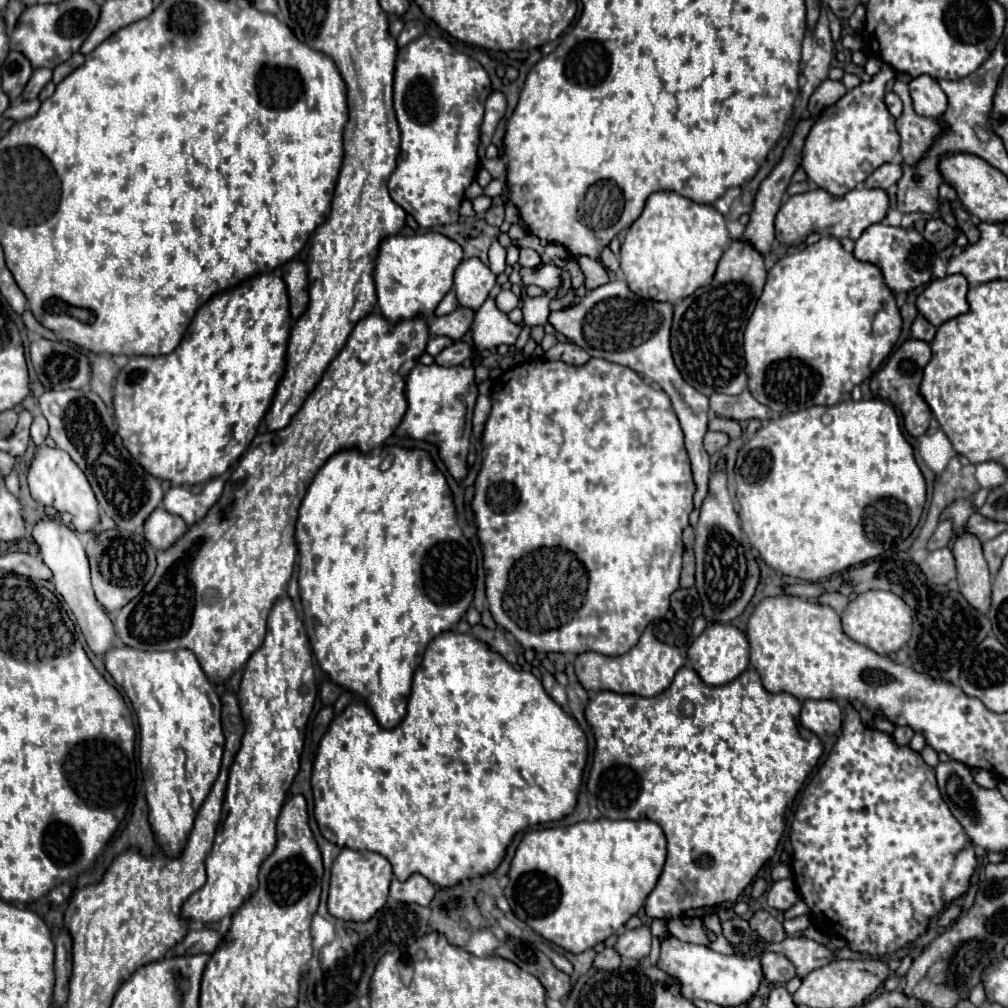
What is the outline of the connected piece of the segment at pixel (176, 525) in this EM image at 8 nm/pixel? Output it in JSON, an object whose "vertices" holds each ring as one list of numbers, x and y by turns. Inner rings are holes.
{"vertices":[[158,507,144,523,144,537,156,551,160,551,168,549,172,541,178,541,184,535,184,529,188,529,188,525,182,517,170,515,164,507]]}

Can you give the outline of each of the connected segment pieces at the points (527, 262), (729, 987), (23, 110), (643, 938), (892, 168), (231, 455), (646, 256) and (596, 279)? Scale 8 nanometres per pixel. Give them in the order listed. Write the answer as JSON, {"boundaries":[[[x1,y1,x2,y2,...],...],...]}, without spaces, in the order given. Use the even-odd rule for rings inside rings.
{"boundaries":[[[520,248,518,263,522,267,530,267,532,269,532,267,540,265,540,255,531,248]],[[670,937,662,943,658,967,676,977,682,985,682,995,690,1001,704,999,712,1001,720,1007,738,1007,746,1001,750,1001,762,981,762,967,760,959,744,959,740,955,720,955,708,949,706,945,694,945,678,941,676,937]],[[34,99,34,101,22,101,18,105,10,105,6,109,6,117,12,117,16,121,24,121,28,117,32,117,32,113,36,113,36,109,40,109,40,99]],[[640,927,640,929,634,929,634,931,624,931,618,941,616,941,616,951,620,953,620,957,624,959,642,959,650,953,650,941,652,941,652,935,650,935,650,929,648,927]],[[892,161,892,163,886,163,882,167,878,167,868,179,866,179,866,187,870,189,888,189,892,185,898,183,898,179,902,177,902,165,898,161]],[[272,273,252,277,232,291,204,303,174,353,162,357,132,357,114,385,114,419,132,459,170,485,198,485,220,477,240,459,262,423,278,381,284,373,290,339,290,305,282,277]],[[674,191,652,193,642,215,626,231,620,271,638,297,676,303,712,281,716,265,730,243,724,217,710,205,698,205]],[[580,257,578,265,586,277,586,289,594,289,600,287,604,283,608,283,608,271,604,269,604,265,598,259,590,259,590,257]]]}

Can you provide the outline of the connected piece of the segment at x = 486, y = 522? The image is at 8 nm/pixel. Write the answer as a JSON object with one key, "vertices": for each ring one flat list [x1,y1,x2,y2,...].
{"vertices":[[530,359,520,367,504,371,496,379,490,399,492,409,482,433,482,467,474,481,474,497,470,501,470,509,474,513,472,525,476,527,484,551,486,597,494,621,504,631,512,633,524,649,572,655,580,655,584,649,588,649,604,653,606,657,628,653,628,649,632,649,632,645,636,645,640,639,640,633,646,629,646,625,668,613,668,601,670,595,678,589,682,569,682,531,688,527,688,515,694,507,694,481,690,459,684,447,684,433,680,429,678,417,672,411,668,395,646,385,632,369,604,359,590,359,584,367,572,367,562,361]]}

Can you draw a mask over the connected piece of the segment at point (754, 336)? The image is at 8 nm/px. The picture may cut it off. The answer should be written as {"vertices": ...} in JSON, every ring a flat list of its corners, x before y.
{"vertices":[[822,237,818,243,808,245,802,251,782,257,768,273,764,293,760,295,756,309,744,329,744,357,746,357,746,375,748,375,750,393,760,403,770,407,774,413,792,413,792,411,800,411,800,409,814,407,814,405,836,405,836,403,840,403,840,399,844,399,856,385,860,385,864,379,868,379,884,363,884,359,890,355,894,343,900,337,900,329,902,329,902,317,900,317,900,311,898,311,892,291,884,285,880,269,872,263,858,261,852,253,844,251,842,245,838,243,838,239]]}

